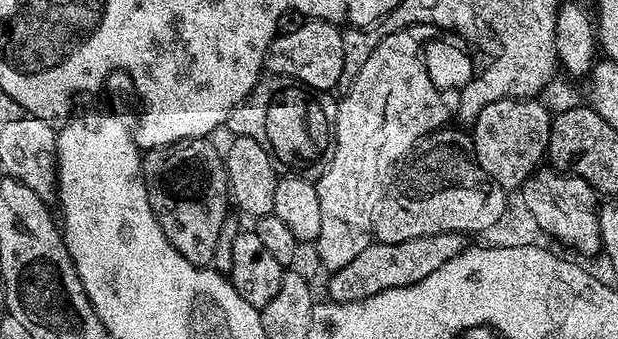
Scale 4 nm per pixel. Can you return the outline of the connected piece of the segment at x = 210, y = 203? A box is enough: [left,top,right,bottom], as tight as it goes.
[141,139,231,267]

